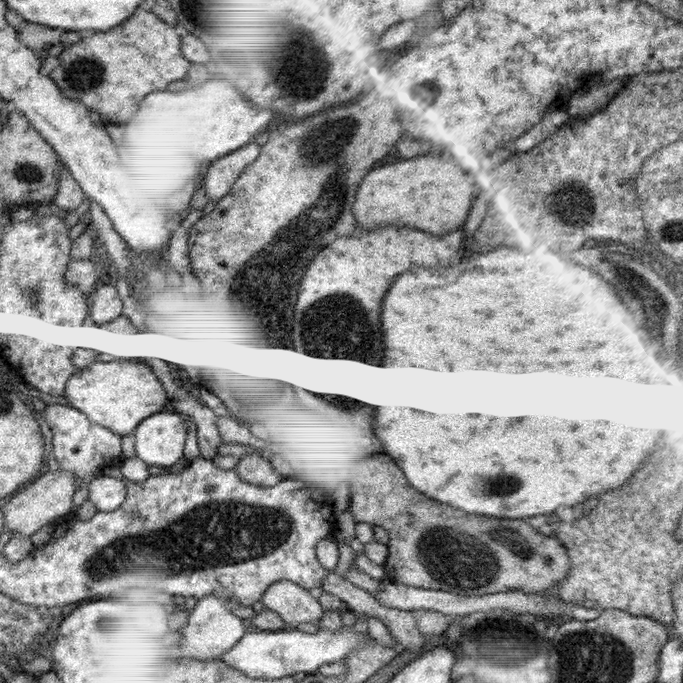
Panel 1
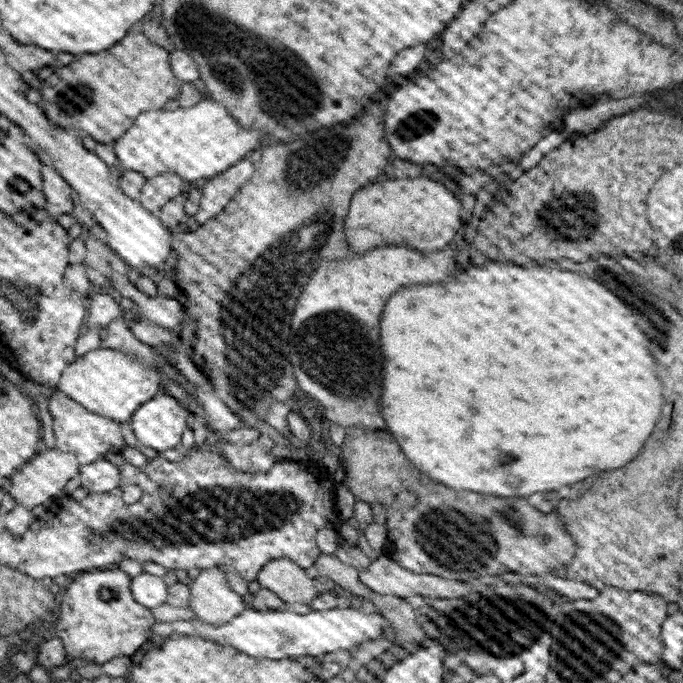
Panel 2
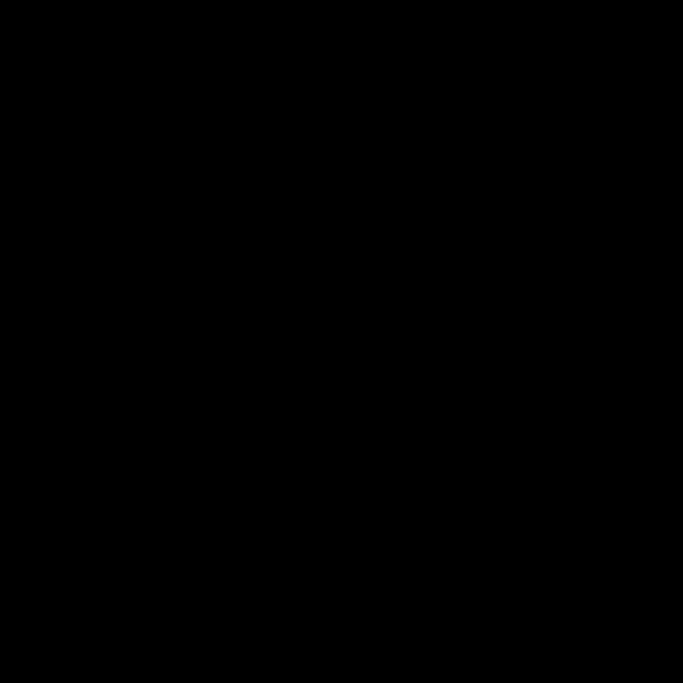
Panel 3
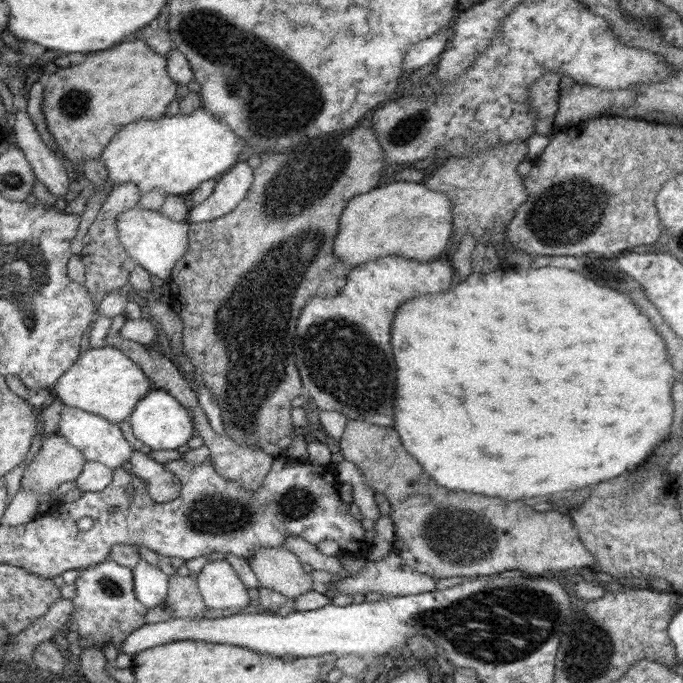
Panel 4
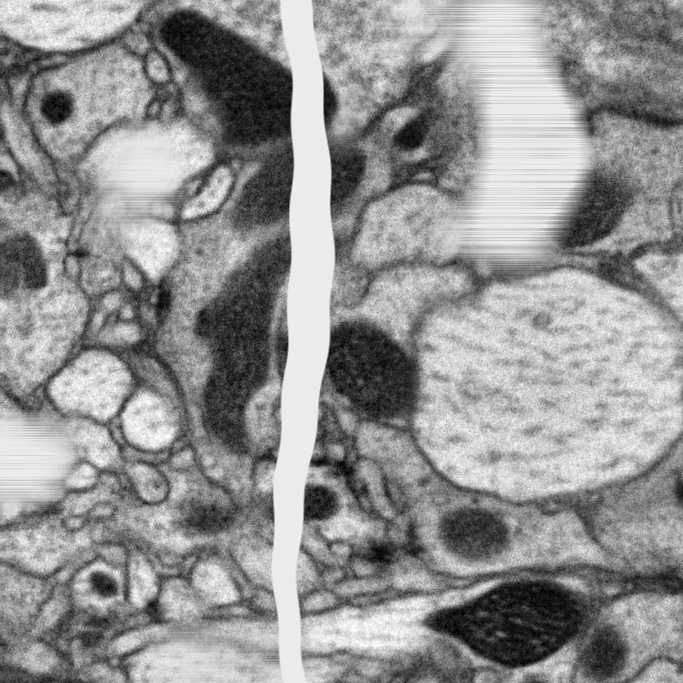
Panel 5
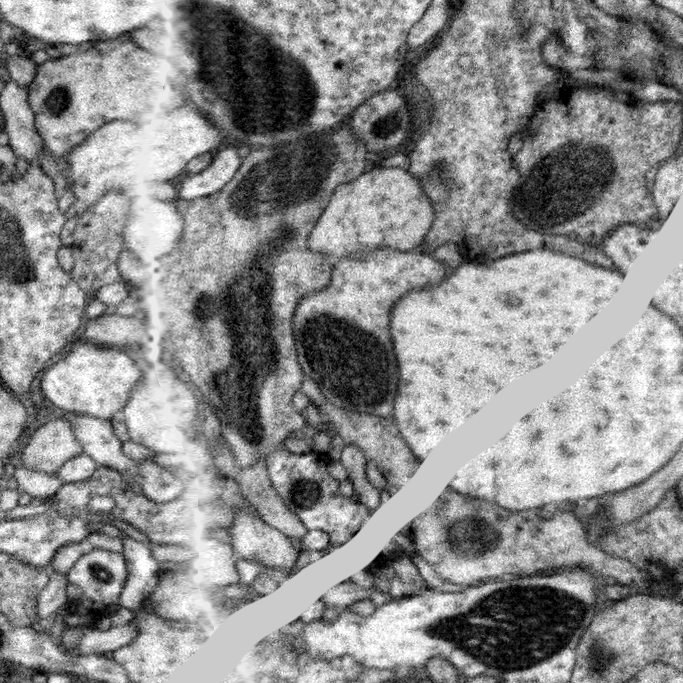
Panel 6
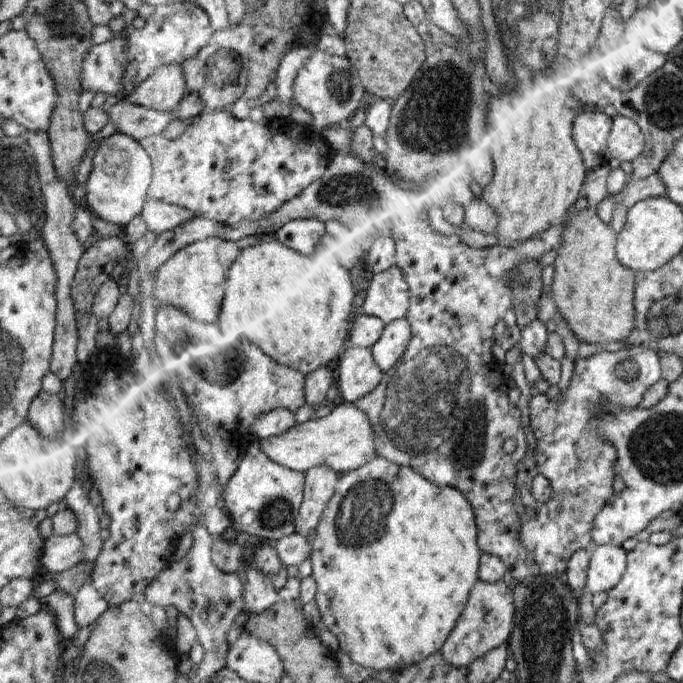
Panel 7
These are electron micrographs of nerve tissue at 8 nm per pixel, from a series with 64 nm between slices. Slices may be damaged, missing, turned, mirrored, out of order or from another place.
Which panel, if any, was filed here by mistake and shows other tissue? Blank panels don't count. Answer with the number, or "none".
7

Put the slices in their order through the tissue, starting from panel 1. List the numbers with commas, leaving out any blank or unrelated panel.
1, 2, 4, 5, 6

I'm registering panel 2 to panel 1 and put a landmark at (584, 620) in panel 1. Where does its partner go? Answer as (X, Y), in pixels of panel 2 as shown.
(581, 599)

